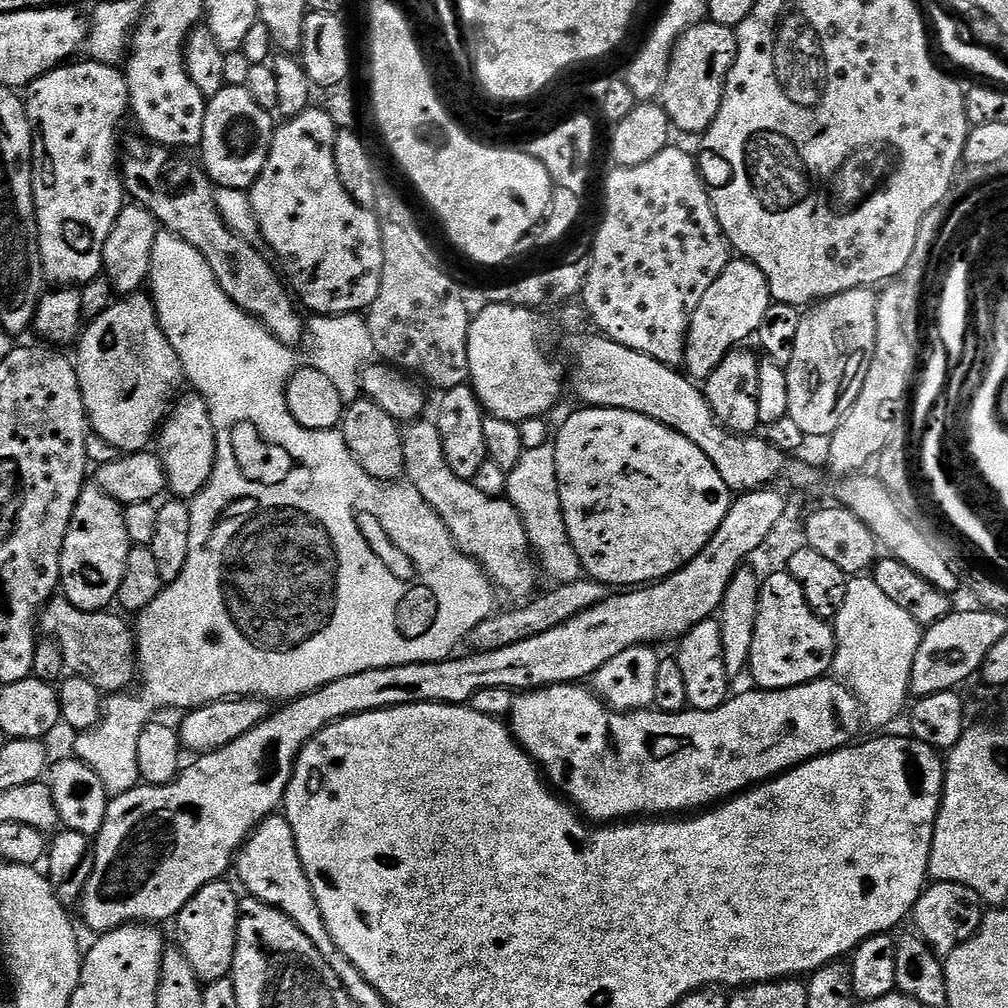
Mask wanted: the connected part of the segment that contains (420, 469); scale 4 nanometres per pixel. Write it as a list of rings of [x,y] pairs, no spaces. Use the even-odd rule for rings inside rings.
[[[431,419],[413,420],[403,433],[402,454],[407,483],[416,488],[418,494],[422,494],[422,498],[440,515],[460,551],[484,569],[503,595],[505,592],[513,596],[516,602],[531,597],[537,591],[536,583],[542,580],[542,572],[516,507],[506,498],[486,498],[486,494],[475,488],[472,481],[458,478],[458,474],[450,470],[442,450],[442,434]]]

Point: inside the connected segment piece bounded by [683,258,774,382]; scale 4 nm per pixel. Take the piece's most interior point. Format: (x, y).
(733, 310)

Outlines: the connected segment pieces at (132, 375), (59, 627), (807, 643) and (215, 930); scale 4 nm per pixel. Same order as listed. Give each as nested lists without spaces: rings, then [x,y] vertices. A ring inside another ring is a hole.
[[[128,294],[117,299],[97,320],[83,329],[79,344],[80,353],[74,356],[74,363],[91,431],[116,447],[121,454],[145,451],[148,443],[157,439],[168,413],[181,395],[180,384],[185,383],[184,367],[162,330],[151,295]]]
[[[53,598],[44,605],[39,617],[38,624],[45,637],[56,641],[62,650],[65,669],[73,676],[86,678],[102,694],[115,694],[133,687],[138,676],[138,661],[136,659],[136,638],[133,629],[123,620],[123,615],[115,616],[112,610],[91,612],[90,610],[78,610],[63,598]]]
[[[786,570],[763,577],[758,594],[758,618],[754,646],[750,646],[747,671],[757,689],[793,688],[811,680],[823,680],[832,672],[836,653],[836,630],[806,602],[802,586]]]
[[[221,878],[202,886],[190,902],[174,918],[176,924],[175,943],[186,954],[187,961],[194,968],[194,974],[204,984],[225,979],[231,973],[236,949],[236,931],[240,921],[241,897],[236,896],[227,879]]]

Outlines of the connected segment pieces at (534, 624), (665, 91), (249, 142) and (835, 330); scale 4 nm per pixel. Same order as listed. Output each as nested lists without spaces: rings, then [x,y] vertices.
[[[581,578],[569,584],[556,584],[553,589],[553,592],[548,592],[545,596],[537,595],[523,606],[516,606],[513,612],[500,610],[488,616],[478,626],[474,626],[470,634],[466,634],[463,647],[469,653],[489,652],[490,650],[502,650],[502,646],[514,646],[514,642],[526,642],[526,638],[546,634],[546,630],[554,630],[554,626],[562,626],[562,622],[598,606],[610,595],[605,585],[591,578]]]
[[[711,18],[690,26],[676,39],[658,103],[666,110],[668,121],[677,133],[689,132],[699,137],[707,132],[722,106],[726,78],[737,54],[736,29],[715,24]]]
[[[224,87],[205,103],[202,122],[202,142],[198,152],[204,155],[202,168],[221,188],[251,189],[252,183],[262,174],[272,145],[273,113],[258,106],[247,88]]]
[[[855,288],[837,296],[831,296],[829,300],[819,301],[801,315],[797,337],[793,342],[793,360],[790,365],[792,393],[788,416],[794,418],[795,424],[804,431],[805,437],[831,437],[844,415],[854,406],[858,394],[862,394],[862,386],[866,382],[866,374],[870,370],[870,362],[876,349],[877,303],[878,296],[873,289]]]

